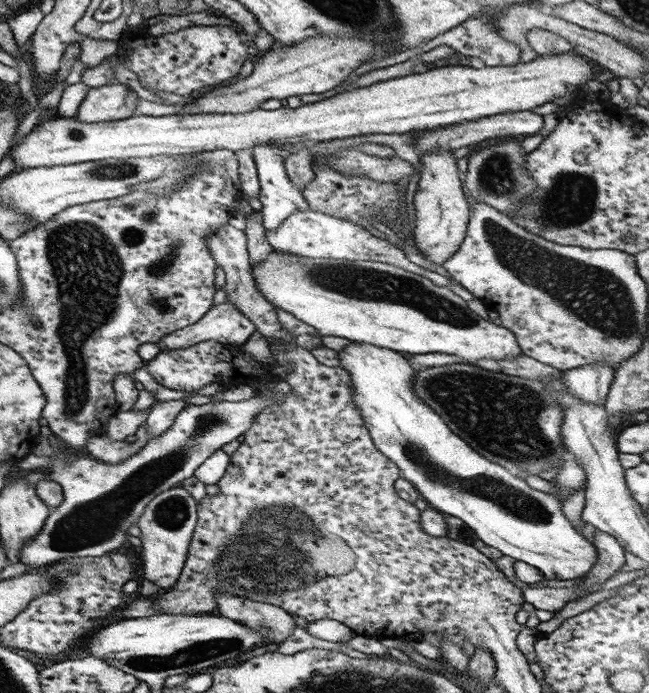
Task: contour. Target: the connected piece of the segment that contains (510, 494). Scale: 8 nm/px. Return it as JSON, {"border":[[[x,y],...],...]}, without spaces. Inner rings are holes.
{"border":[[[351,341],[342,351],[336,353],[340,360],[339,367],[348,374],[352,401],[359,407],[365,428],[375,448],[395,463],[401,478],[414,486],[419,496],[431,504],[431,509],[460,518],[487,546],[496,548],[505,556],[511,556],[515,561],[534,566],[545,580],[580,578],[596,563],[598,553],[595,545],[583,538],[563,517],[559,500],[549,493],[531,489],[514,473],[479,456],[462,438],[450,431],[435,411],[416,397],[411,389],[416,367],[409,364],[399,352]]]}

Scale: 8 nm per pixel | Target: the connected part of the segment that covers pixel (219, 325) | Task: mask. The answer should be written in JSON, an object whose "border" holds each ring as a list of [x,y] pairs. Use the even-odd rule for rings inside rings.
{"border":[[[224,301],[212,306],[199,321],[162,336],[157,346],[160,351],[175,350],[207,339],[240,346],[255,330],[251,321]]]}

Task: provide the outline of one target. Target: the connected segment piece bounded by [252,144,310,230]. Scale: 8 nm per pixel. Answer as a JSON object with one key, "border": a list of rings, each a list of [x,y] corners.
{"border":[[[258,144],[252,148],[252,159],[256,168],[259,190],[256,199],[261,203],[259,210],[260,222],[264,230],[277,228],[283,220],[294,212],[310,210],[307,201],[303,198],[301,190],[296,188],[283,171],[283,160],[280,157],[279,147],[270,144]]]}

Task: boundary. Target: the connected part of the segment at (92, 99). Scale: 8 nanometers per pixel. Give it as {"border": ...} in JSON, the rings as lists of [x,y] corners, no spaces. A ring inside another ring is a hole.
{"border":[[[118,82],[89,88],[76,110],[79,122],[107,122],[123,120],[134,114],[136,93]]]}

